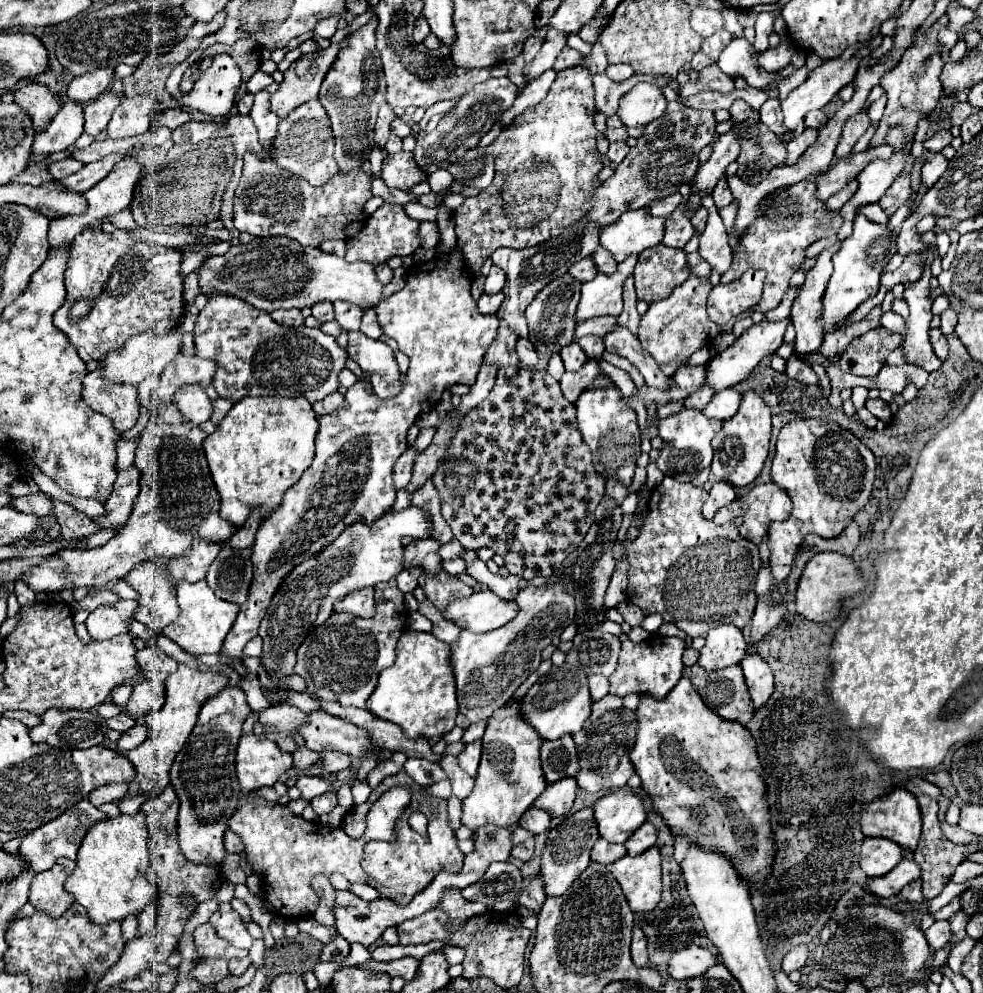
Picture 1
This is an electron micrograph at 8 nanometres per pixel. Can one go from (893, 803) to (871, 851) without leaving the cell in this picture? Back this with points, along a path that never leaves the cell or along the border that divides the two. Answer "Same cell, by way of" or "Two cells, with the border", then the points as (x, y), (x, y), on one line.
Two cells, with the border (866, 838), (880, 837), (890, 839), (891, 841), (898, 843), (904, 850)

